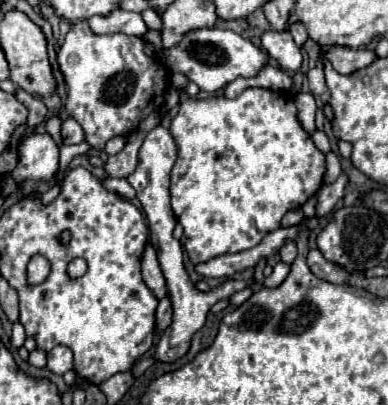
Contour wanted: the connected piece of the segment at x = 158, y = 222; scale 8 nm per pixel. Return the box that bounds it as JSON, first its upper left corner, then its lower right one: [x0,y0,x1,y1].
[127,126,247,362]

